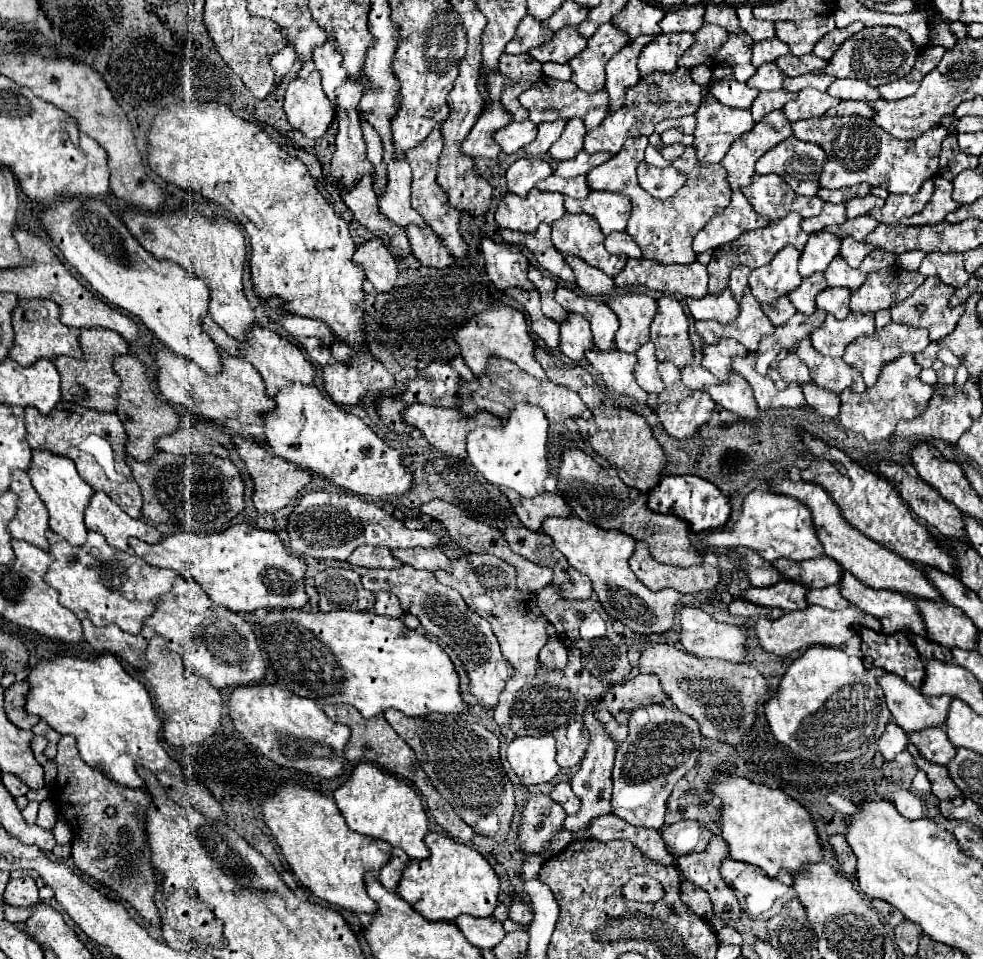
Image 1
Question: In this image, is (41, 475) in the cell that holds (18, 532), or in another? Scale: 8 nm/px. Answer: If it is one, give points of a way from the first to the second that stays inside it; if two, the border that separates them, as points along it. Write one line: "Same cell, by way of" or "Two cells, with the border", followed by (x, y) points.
Two cells, with the border (27, 471), (28, 475), (30, 476), (32, 485), (36, 490), (36, 493), (38, 493), (40, 499), (44, 502), (44, 505), (48, 510), (49, 528)

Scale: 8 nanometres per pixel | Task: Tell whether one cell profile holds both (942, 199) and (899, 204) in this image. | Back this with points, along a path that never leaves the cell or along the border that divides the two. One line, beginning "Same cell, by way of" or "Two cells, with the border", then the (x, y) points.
Two cells, with the border (899, 224), (899, 222), (903, 218), (911, 217), (912, 215), (921, 213), (924, 210), (924, 207), (930, 202), (930, 199), (934, 194), (934, 178)

